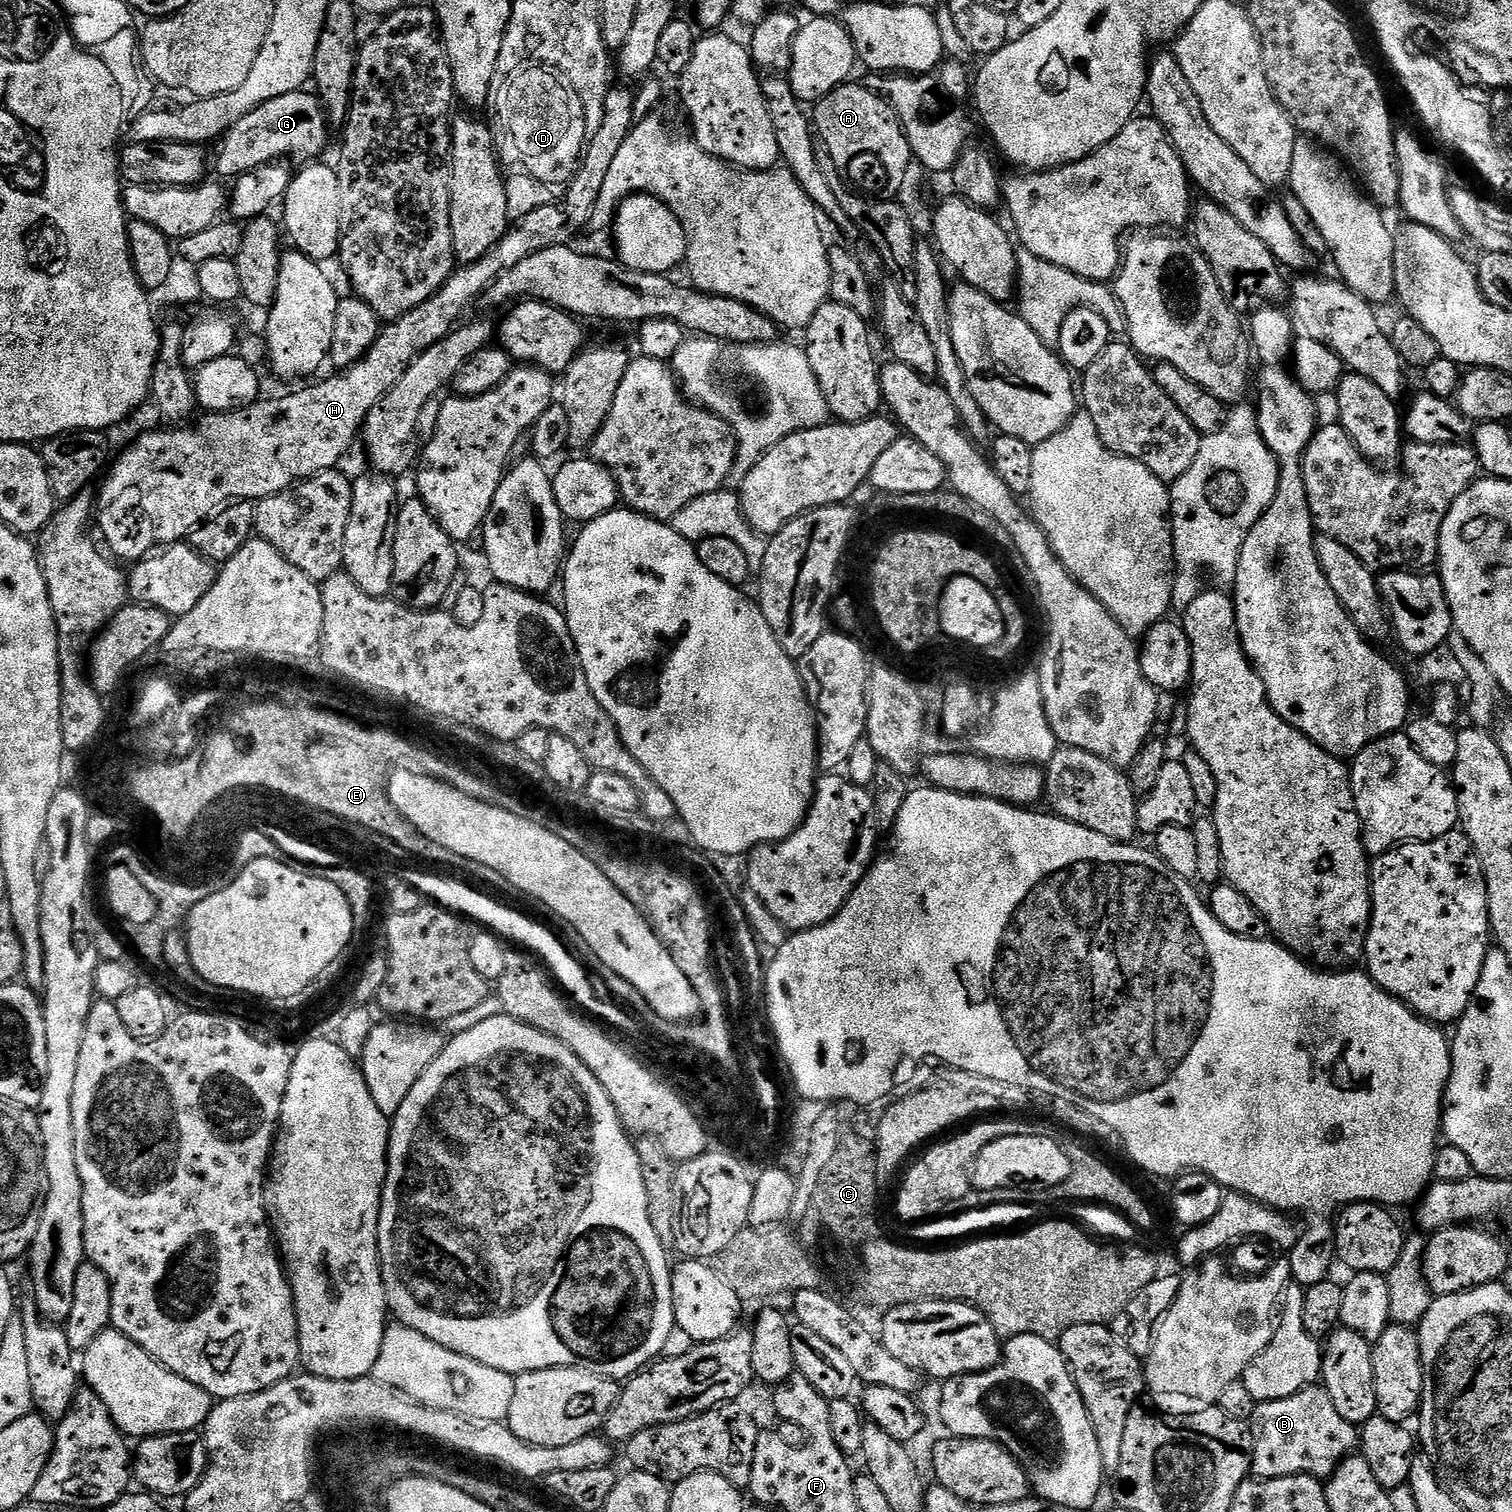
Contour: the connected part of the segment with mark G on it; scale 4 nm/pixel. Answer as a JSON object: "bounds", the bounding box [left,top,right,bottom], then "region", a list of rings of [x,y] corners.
{"bounds":[214,91,330,178],"region":[[[307,91],[283,92],[281,96],[249,107],[219,141],[220,153],[214,156],[215,171],[217,168],[222,175],[235,178],[263,164],[292,160],[312,162],[323,157],[320,155],[328,144],[330,125],[320,97]]]}

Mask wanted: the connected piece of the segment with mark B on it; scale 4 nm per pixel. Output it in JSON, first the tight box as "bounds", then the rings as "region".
{"bounds":[1251,1386,1358,1480],"region":[[[1322,1386],[1304,1388],[1298,1394],[1290,1394],[1290,1398],[1278,1398],[1274,1402],[1257,1403],[1251,1418],[1252,1426],[1252,1470],[1253,1477],[1269,1480],[1270,1478],[1286,1478],[1287,1476],[1315,1476],[1327,1478],[1336,1472],[1341,1460],[1353,1455],[1358,1448],[1357,1425],[1346,1422],[1334,1402],[1330,1402],[1330,1394]]]}

